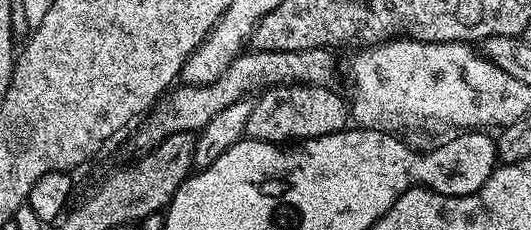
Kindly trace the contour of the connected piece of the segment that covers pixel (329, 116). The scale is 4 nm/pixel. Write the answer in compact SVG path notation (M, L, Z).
M271 86L254 101L251 116L247 120L245 137L260 142L288 143L290 140L304 140L334 134L346 129L351 122L351 110L328 86Z

